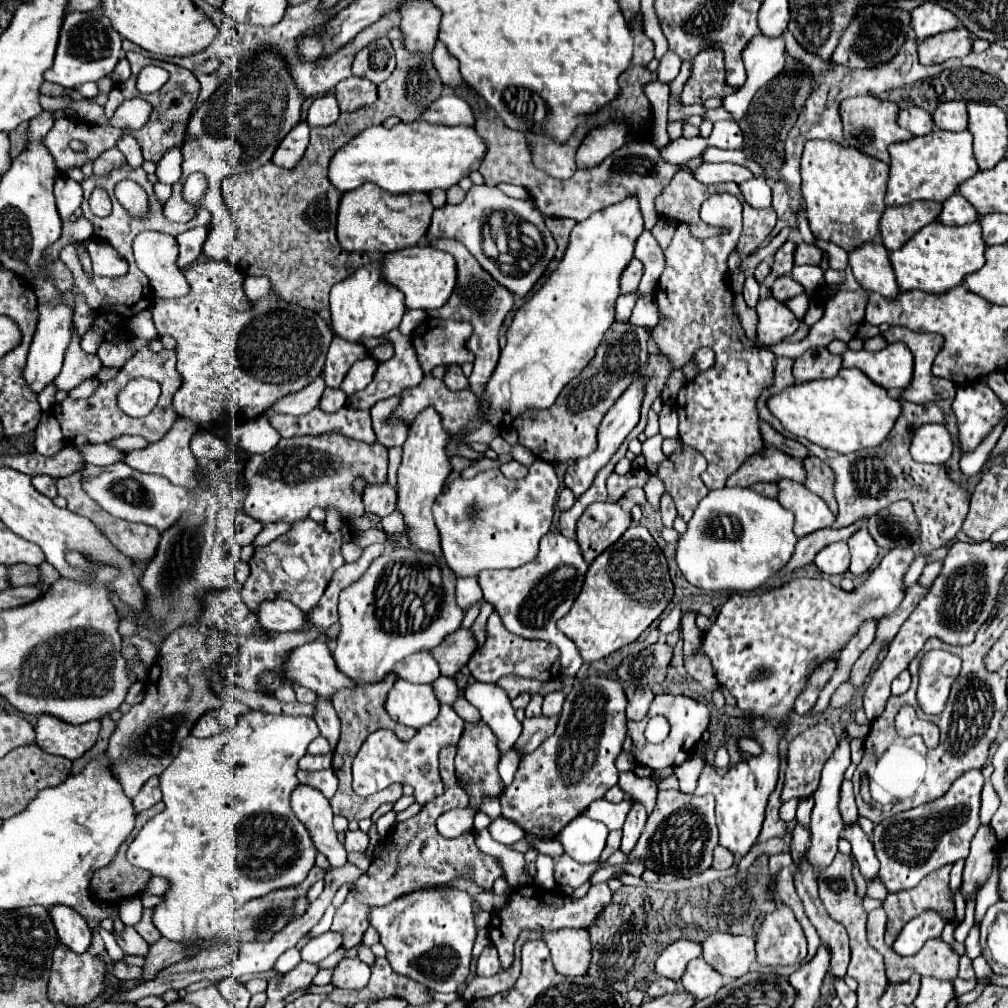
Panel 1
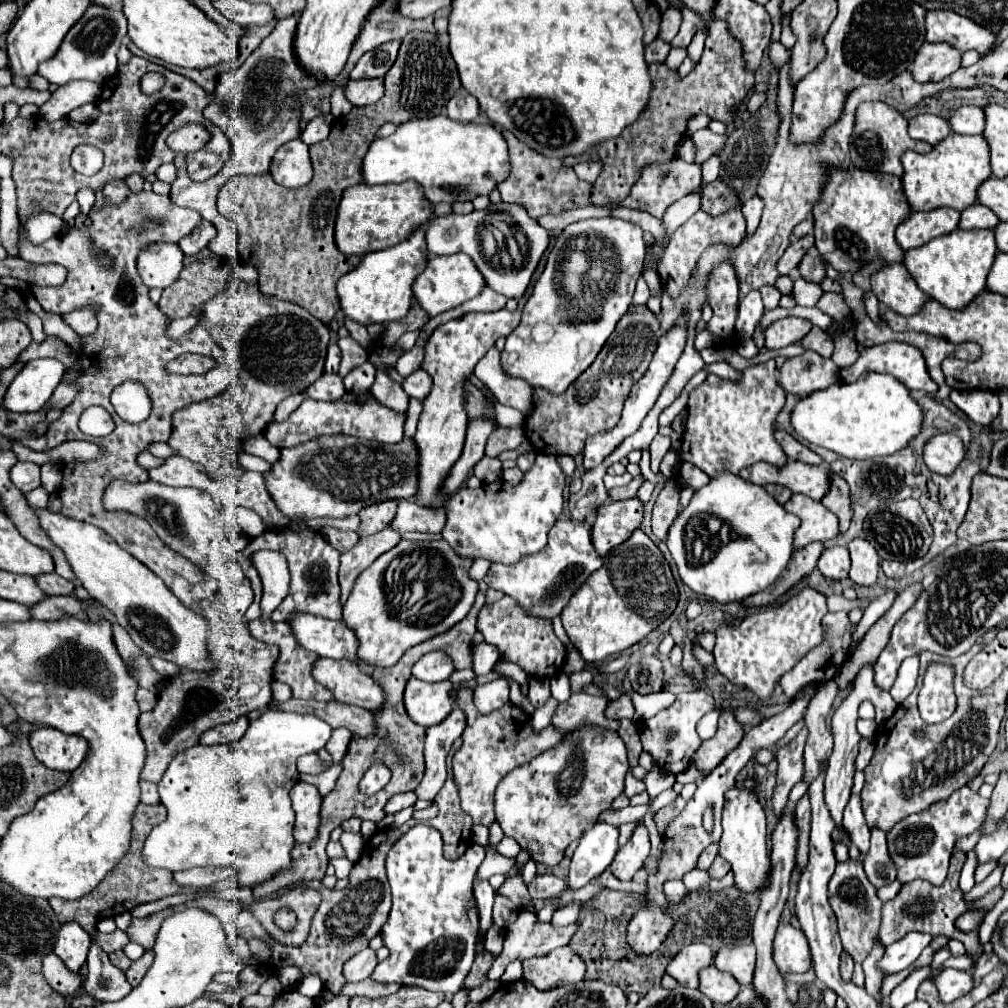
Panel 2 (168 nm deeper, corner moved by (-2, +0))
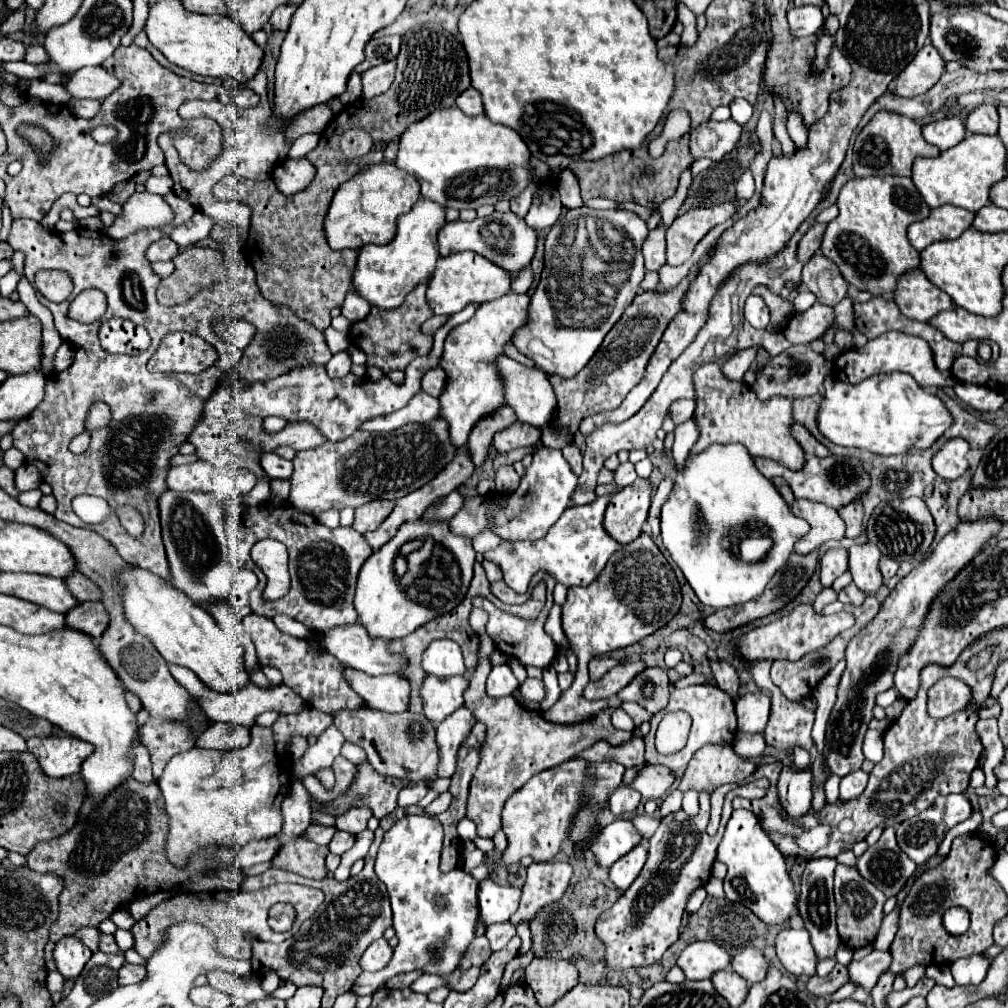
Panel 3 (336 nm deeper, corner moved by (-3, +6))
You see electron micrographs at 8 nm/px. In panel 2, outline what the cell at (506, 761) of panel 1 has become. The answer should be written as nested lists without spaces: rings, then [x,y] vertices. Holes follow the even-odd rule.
[[[551,696],[541,708],[535,710],[535,714],[533,714],[533,726],[535,726],[537,730],[543,730],[545,726],[551,724],[551,718],[553,718],[553,712],[555,712],[555,706],[557,706],[557,704],[559,704],[559,702]]]

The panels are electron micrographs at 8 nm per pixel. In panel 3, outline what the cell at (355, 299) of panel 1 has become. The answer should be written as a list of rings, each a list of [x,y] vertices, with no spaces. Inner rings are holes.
[[[418,200],[408,214],[402,214],[398,220],[398,234],[386,246],[364,246],[358,254],[358,264],[352,274],[352,286],[358,296],[362,296],[368,304],[392,310],[398,308],[404,298],[420,284],[428,282],[434,264],[438,260],[438,242],[436,234],[446,222],[444,208],[440,204],[432,204],[432,200]]]

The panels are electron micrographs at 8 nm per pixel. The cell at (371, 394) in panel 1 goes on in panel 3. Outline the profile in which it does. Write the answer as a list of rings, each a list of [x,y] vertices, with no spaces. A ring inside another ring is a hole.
[[[432,368],[422,376],[422,390],[430,396],[440,396],[444,388],[444,370],[442,368]]]

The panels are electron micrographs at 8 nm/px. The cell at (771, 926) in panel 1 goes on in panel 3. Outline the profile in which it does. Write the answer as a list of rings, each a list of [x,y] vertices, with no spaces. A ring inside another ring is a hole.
[[[780,930],[776,936],[776,954],[782,966],[794,976],[812,976],[816,972],[816,954],[806,930]]]

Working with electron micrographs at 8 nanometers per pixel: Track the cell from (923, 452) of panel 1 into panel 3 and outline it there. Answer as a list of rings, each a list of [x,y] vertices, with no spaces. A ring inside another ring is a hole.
[[[952,438],[948,440],[932,458],[932,466],[938,472],[938,476],[946,480],[956,480],[968,470],[968,442],[964,438]]]

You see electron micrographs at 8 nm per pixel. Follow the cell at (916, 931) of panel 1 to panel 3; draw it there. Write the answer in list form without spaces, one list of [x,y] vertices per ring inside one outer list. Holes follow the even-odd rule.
[[[872,950],[866,958],[852,962],[848,966],[850,970],[850,980],[864,986],[864,988],[872,988],[876,986],[878,978],[890,968],[892,964],[892,954],[890,952],[880,952],[880,950]]]

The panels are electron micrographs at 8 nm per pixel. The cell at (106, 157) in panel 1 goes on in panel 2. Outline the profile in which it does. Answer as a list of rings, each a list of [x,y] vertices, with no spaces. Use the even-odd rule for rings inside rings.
[[[113,180],[111,184],[107,184],[103,188],[103,196],[105,196],[107,202],[111,202],[111,204],[117,206],[119,202],[123,202],[129,196],[129,188],[127,188],[125,180]]]

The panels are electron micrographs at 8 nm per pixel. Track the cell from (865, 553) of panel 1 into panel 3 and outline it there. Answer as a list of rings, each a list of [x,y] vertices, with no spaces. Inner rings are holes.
[[[854,544],[850,546],[850,572],[854,576],[854,584],[866,594],[876,594],[884,584],[882,574],[878,570],[878,560],[882,552],[876,544]]]

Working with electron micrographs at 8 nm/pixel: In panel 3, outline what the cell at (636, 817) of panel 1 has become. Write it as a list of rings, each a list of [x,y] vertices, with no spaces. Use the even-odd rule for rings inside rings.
[[[638,844],[624,858],[616,860],[610,866],[610,880],[616,884],[618,890],[630,888],[630,884],[640,874],[640,870],[642,870],[642,866],[646,862],[646,856],[648,856],[648,848],[644,844]]]

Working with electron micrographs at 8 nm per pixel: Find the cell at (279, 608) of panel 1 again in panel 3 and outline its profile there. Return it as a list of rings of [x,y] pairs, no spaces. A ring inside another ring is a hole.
[[[346,624],[346,626],[332,626],[328,630],[320,632],[320,638],[330,654],[334,654],[344,666],[362,670],[370,676],[380,676],[380,674],[398,674],[404,668],[404,656],[392,656],[388,652],[388,646],[384,640],[372,640],[368,632],[362,628],[362,624]]]

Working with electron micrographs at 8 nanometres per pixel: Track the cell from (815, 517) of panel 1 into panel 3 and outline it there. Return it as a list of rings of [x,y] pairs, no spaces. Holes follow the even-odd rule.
[[[794,500],[790,510],[810,524],[810,532],[794,546],[798,554],[808,554],[814,548],[820,548],[820,544],[826,540],[844,538],[844,520],[834,508],[812,500]]]

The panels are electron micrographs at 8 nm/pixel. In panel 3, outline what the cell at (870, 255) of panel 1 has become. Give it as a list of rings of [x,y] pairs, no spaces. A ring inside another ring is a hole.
[[[920,268],[902,274],[894,292],[894,302],[900,312],[918,322],[928,322],[932,316],[936,316],[936,312],[954,306],[952,298],[936,288]]]

